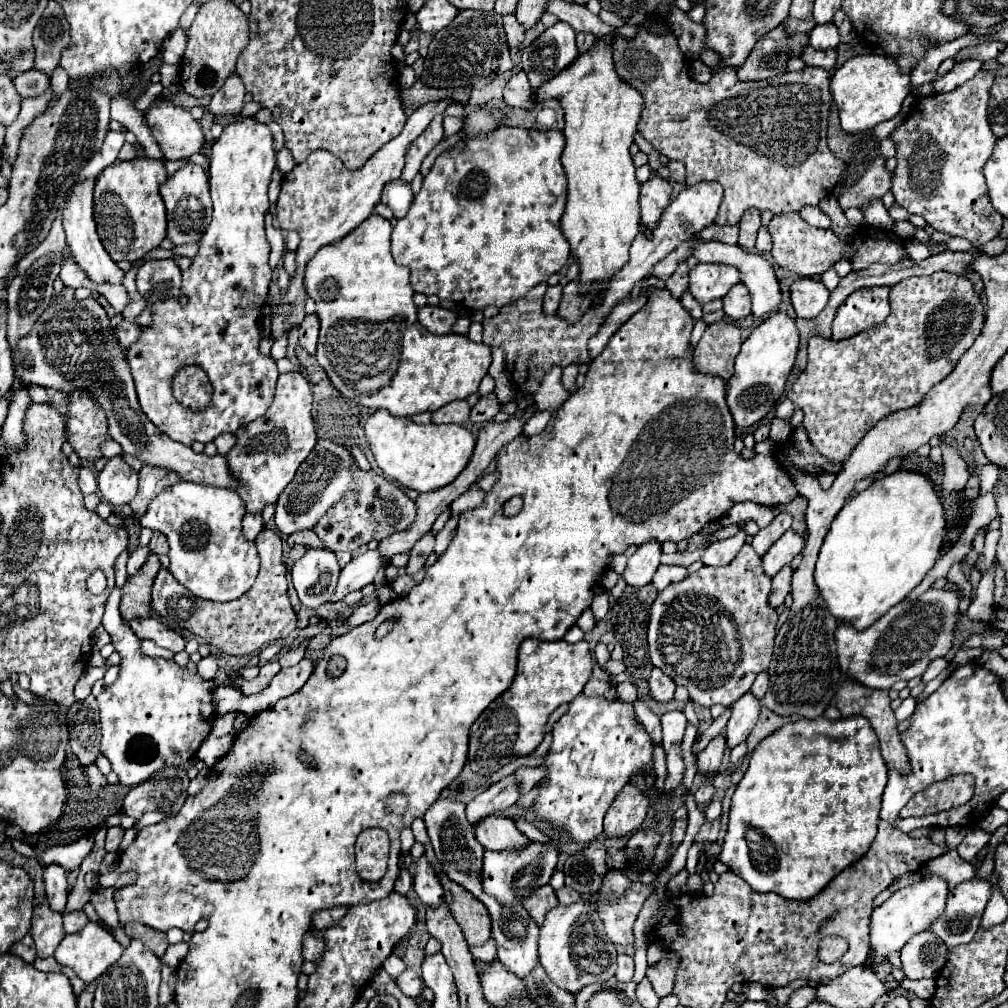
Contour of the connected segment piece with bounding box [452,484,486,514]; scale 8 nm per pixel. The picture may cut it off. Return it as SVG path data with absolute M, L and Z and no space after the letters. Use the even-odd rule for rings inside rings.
M472 484L470 490L466 490L460 498L456 498L456 500L452 502L452 514L462 514L462 512L466 512L466 510L472 510L472 508L480 506L482 500L484 500L484 496L486 496L486 494L478 488L478 484Z

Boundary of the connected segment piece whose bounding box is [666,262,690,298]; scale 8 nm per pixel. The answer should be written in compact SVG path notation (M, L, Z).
M682 262L678 266L678 270L674 272L674 276L670 280L666 280L666 288L672 292L672 296L680 298L688 290L688 272L690 272L690 268Z

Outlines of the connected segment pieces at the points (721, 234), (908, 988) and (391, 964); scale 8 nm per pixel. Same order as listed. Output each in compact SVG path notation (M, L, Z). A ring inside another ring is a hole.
M706 226L706 230L698 232L696 238L700 240L716 240L716 242L724 242L724 244L736 244L738 240L738 226Z
M904 978L900 982L900 990L916 994L918 998L930 1000L932 994L934 994L934 990L936 990L936 982L934 980L910 980L910 978Z
M392 954L386 962L384 962L384 966L382 966L390 976L392 976L392 980L396 980L404 970L406 970L406 964L402 962L402 958L398 958L396 954Z

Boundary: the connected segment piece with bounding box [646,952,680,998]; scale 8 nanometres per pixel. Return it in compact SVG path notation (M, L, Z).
M668 952L656 966L650 966L646 972L646 978L650 980L654 992L664 998L668 994L672 994L672 984L674 984L674 976L676 976L676 968L678 968L680 958L672 952Z

